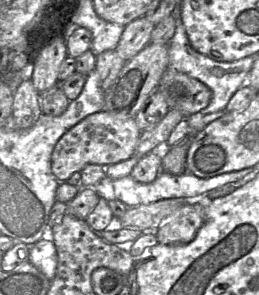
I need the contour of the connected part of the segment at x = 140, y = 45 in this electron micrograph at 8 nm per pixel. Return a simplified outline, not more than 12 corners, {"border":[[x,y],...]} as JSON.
{"border":[[145,16],[124,27],[115,50],[128,61],[150,41]]}

